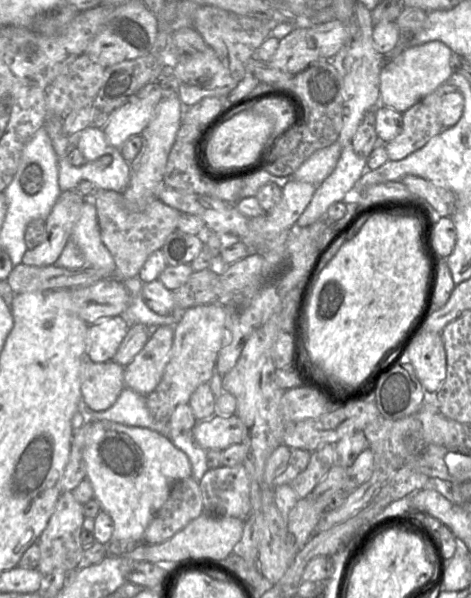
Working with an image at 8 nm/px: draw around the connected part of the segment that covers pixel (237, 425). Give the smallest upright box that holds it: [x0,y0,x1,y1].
[191,414,248,451]

